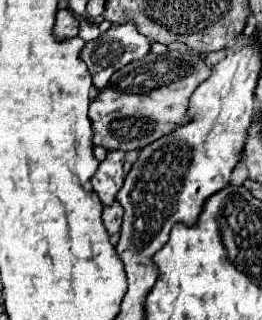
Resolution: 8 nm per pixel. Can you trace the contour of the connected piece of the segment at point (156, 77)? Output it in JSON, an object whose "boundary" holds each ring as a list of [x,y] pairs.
{"boundary":[[[186,49],[186,51],[176,51],[176,57],[172,55],[152,55],[148,53],[144,59],[136,59],[128,65],[124,65],[122,69],[118,69],[114,73],[114,79],[110,81],[110,87],[106,87],[96,101],[90,103],[90,121],[92,121],[92,145],[94,147],[104,147],[106,151],[134,151],[134,149],[142,149],[150,143],[154,143],[156,139],[172,133],[176,127],[186,125],[190,121],[188,115],[188,101],[190,95],[194,93],[194,89],[206,81],[210,77],[212,67],[204,63],[204,59],[200,57],[198,51],[194,49]]]}

